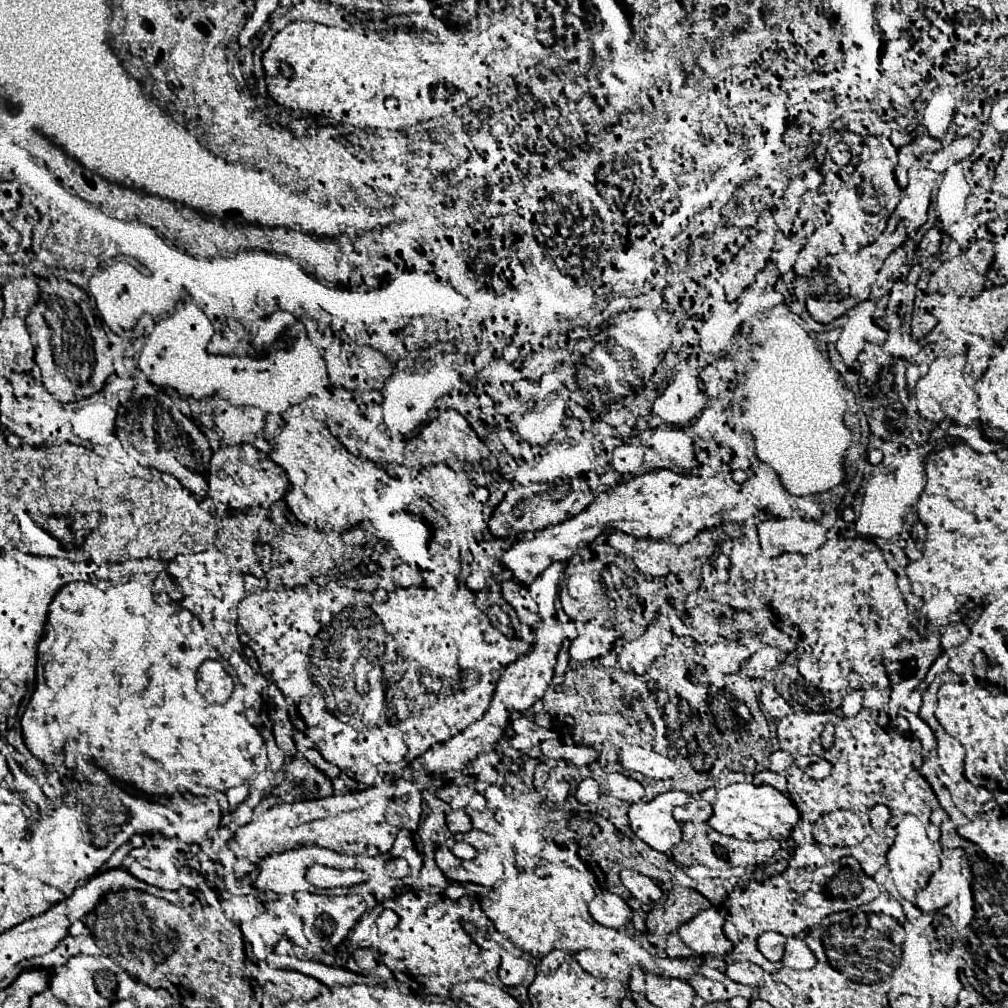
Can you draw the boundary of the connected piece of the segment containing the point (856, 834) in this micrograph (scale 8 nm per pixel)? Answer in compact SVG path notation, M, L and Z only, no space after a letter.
M835 810L825 816L819 816L813 822L813 838L821 844L853 846L865 840L865 830L855 814L847 810Z

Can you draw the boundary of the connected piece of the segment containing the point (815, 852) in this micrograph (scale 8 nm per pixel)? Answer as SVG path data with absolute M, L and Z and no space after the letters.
M801 844L795 848L795 852L789 858L789 864L795 868L817 868L823 864L823 856L815 844Z

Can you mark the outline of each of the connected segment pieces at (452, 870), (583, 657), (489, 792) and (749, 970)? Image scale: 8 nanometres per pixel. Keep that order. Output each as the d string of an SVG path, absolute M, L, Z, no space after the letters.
M435 846L433 856L435 856L435 864L441 868L441 872L453 882L461 882L461 884L473 882L473 884L491 888L493 884L497 884L499 880L505 878L501 862L491 848L479 850L473 860L459 860L457 856L451 854L449 848Z
M587 620L583 630L569 642L567 656L579 664L599 658L611 648L615 638L617 638L617 632L613 628L601 626L595 620Z
M487 786L483 796L487 800L487 808L499 808L505 804L505 796L503 796L503 790L499 786Z
M735 962L735 964L729 964L725 974L733 982L739 982L739 984L745 984L745 986L755 986L763 978L761 968L755 966L753 962Z

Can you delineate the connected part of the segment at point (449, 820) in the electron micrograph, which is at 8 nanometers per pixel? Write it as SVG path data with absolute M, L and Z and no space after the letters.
M451 810L451 812L447 812L447 816L445 816L445 826L447 826L453 834L457 834L457 832L467 832L467 830L471 830L471 820L469 820L469 816L467 816L463 810Z

